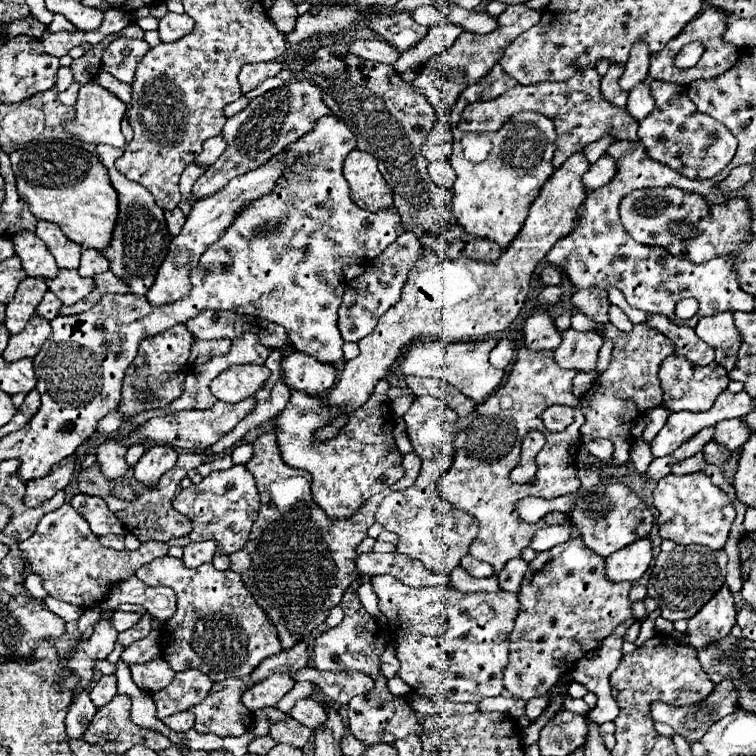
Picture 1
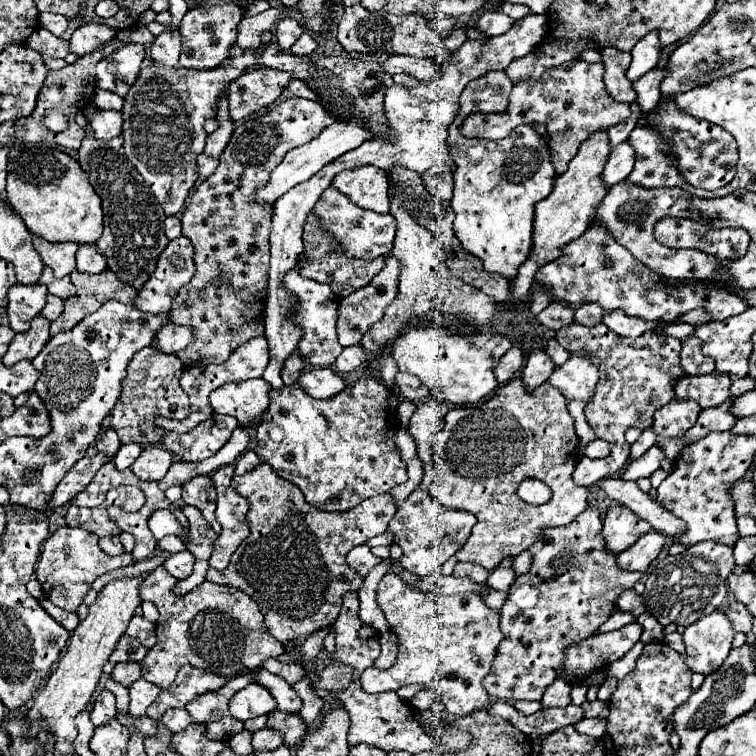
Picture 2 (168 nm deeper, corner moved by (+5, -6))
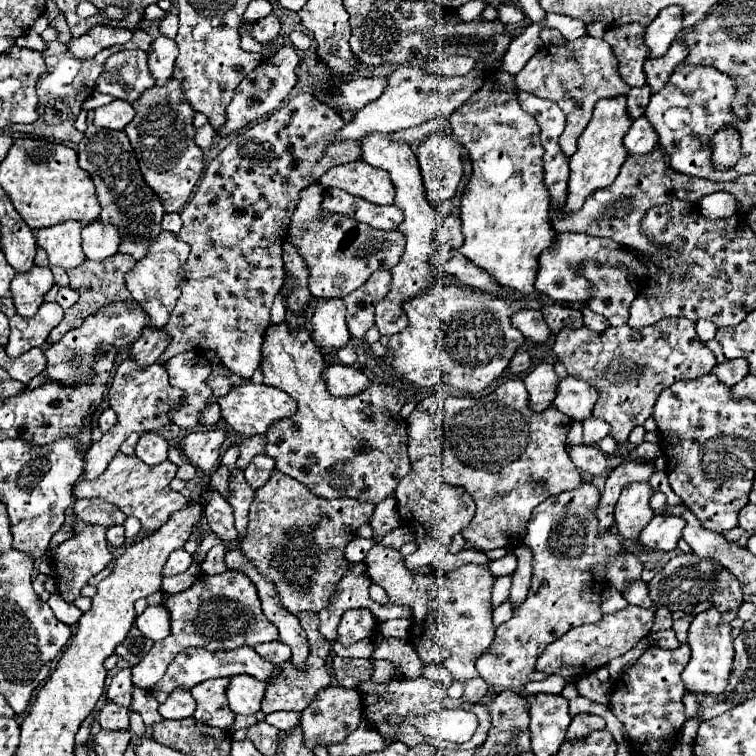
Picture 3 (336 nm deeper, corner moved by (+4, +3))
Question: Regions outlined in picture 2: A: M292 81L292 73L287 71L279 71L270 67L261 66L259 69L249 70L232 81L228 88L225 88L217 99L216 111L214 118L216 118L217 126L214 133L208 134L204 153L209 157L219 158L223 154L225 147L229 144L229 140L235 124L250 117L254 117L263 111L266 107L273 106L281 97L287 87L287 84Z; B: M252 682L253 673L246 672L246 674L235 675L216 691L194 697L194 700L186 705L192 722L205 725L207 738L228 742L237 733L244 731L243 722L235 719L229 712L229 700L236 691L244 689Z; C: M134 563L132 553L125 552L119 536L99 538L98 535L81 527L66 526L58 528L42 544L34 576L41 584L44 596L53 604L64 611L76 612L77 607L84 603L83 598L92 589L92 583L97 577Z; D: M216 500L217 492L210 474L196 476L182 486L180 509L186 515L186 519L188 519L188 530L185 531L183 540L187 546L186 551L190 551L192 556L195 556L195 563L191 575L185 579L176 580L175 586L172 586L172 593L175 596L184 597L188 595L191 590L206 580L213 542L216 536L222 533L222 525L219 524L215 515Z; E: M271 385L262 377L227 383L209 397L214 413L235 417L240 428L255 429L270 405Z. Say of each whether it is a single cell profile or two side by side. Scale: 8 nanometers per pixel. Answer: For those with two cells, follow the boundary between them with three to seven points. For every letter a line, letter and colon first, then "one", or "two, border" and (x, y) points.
A: two, border (228, 88), (228, 113), (230, 118), (236, 123)
B: one
C: two, border (100, 538), (97, 544), (105, 552), (111, 555), (124, 552)
D: two, border (181, 505), (194, 506), (203, 519), (218, 533)
E: one

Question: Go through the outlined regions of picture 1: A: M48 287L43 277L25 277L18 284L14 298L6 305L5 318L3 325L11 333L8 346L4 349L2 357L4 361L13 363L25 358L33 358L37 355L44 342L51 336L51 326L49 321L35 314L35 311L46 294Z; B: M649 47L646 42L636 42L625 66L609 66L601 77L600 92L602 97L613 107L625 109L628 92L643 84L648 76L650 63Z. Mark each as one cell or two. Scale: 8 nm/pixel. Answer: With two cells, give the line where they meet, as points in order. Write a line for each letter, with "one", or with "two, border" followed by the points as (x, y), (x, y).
A: two, border (35, 314), (25, 323), (21, 330), (11, 335)
B: two, border (624, 66), (618, 79), (618, 86), (627, 92)

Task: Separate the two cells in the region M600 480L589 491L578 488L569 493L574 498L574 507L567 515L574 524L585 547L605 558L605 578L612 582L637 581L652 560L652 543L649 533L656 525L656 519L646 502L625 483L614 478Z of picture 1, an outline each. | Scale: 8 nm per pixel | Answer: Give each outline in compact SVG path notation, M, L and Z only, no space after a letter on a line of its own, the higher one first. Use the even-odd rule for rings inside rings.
M606 478L601 479L589 491L582 491L581 488L578 488L573 493L569 493L576 503L570 514L567 515L571 523L580 531L579 537L585 547L603 558L639 539L649 538L652 527L656 525L652 511L637 493L619 480L608 479L611 481L606 481Z
M649 538L639 539L606 557L605 578L612 582L640 579L651 564L652 546Z

